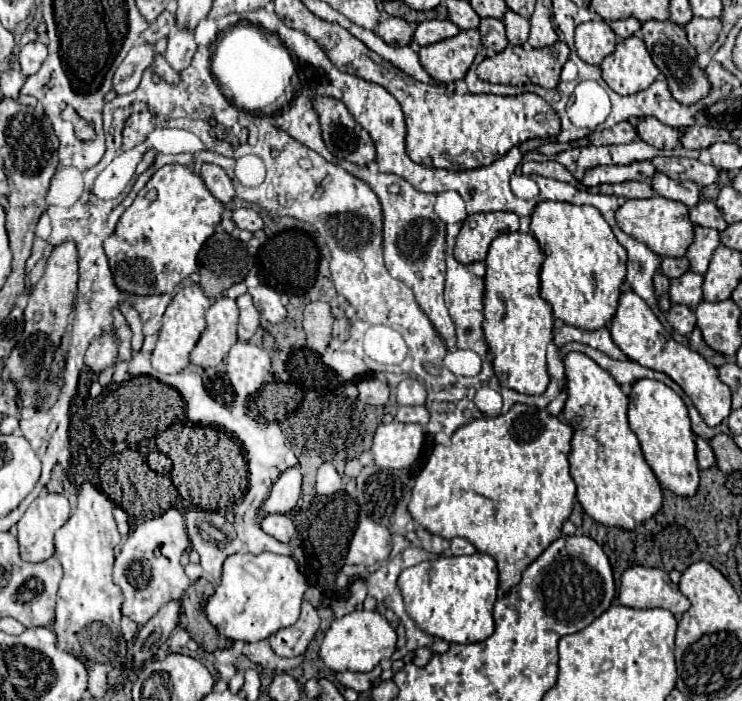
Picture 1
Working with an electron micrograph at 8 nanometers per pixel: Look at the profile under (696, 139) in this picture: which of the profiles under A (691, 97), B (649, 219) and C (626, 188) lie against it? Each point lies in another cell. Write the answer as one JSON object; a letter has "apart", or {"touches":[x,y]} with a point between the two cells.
{"A":"apart","B":"apart","C":"apart"}

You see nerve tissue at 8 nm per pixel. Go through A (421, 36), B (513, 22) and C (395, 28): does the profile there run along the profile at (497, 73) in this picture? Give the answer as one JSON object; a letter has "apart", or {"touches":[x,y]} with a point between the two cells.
{"A":"apart","B":{"touches":[518,44]},"C":"apart"}

